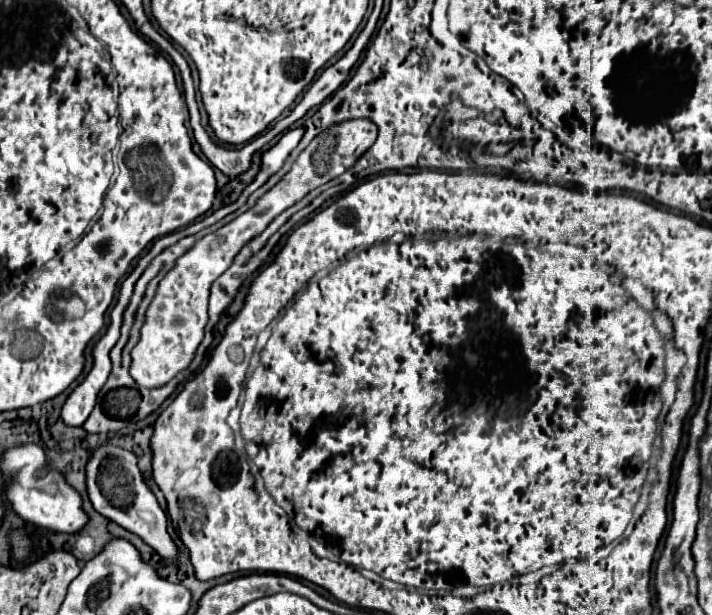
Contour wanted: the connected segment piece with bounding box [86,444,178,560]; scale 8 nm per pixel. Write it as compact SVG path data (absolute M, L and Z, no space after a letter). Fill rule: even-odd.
M100 444L92 450L90 460L86 464L86 488L88 498L96 512L106 516L108 520L120 524L122 528L138 534L148 546L152 546L162 558L170 560L178 554L176 544L168 534L168 518L164 510L158 506L156 496L146 486L142 472L138 470L136 456L114 444Z

